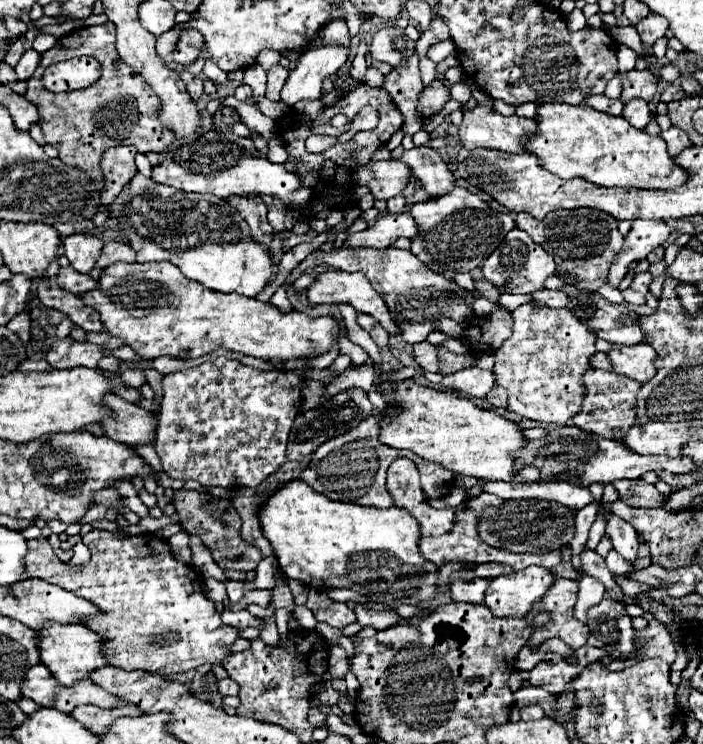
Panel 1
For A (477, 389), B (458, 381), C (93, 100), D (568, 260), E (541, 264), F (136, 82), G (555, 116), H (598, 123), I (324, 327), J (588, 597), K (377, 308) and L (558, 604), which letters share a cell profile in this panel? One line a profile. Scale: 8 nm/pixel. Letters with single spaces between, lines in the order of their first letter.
A B
C F
D
E
G H
I
J
K
L

